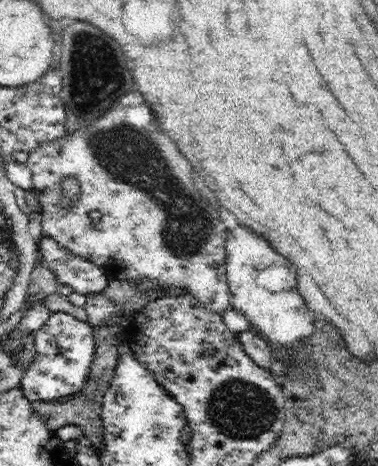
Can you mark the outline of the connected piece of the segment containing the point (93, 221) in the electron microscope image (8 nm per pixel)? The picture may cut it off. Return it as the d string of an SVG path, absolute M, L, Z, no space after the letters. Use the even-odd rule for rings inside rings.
M133 89L129 93L122 95L119 101L116 101L97 121L91 122L91 125L87 125L85 129L79 129L79 131L70 134L66 133L61 139L43 142L35 147L28 153L28 160L25 164L31 170L32 190L36 192L42 209L41 225L43 235L52 237L73 255L80 255L102 267L109 281L115 279L125 281L126 279L127 281L132 281L140 291L146 291L146 293L153 293L157 289L158 291L164 289L162 293L167 293L167 289L183 287L191 292L209 311L222 315L225 309L229 307L229 284L225 273L226 235L228 229L223 220L221 220L221 209L217 211L217 207L211 205L207 199L203 199L199 189L195 188L195 183L193 183L194 169L189 165L189 160L180 152L177 143L163 131L151 106L145 101L143 94L139 90ZM63 178L77 178L77 182L79 182L81 193L77 195L77 201L73 205L60 203L62 198L60 185Z

